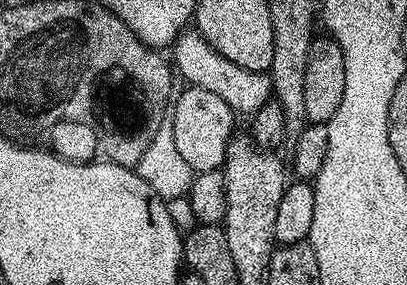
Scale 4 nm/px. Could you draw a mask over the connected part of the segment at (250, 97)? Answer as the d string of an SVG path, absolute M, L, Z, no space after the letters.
M198 30L184 31L175 40L174 51L174 68L178 74L180 71L187 78L186 82L190 86L209 89L209 93L217 93L217 97L221 97L221 101L225 101L225 105L229 105L232 111L240 116L254 116L255 112L261 109L261 105L272 102L271 76L268 72L250 71L249 69L241 69L241 65L233 65L233 61L229 61L229 57L221 57L221 53L214 51Z

